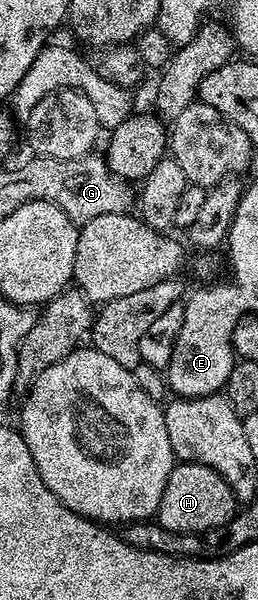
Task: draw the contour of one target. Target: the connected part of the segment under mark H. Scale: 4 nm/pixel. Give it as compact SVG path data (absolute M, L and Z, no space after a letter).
M178 461L171 476L167 476L155 521L157 525L171 532L202 534L220 526L228 526L230 520L237 515L238 509L239 503L227 480L223 480L223 476L215 472L215 468L198 462Z

